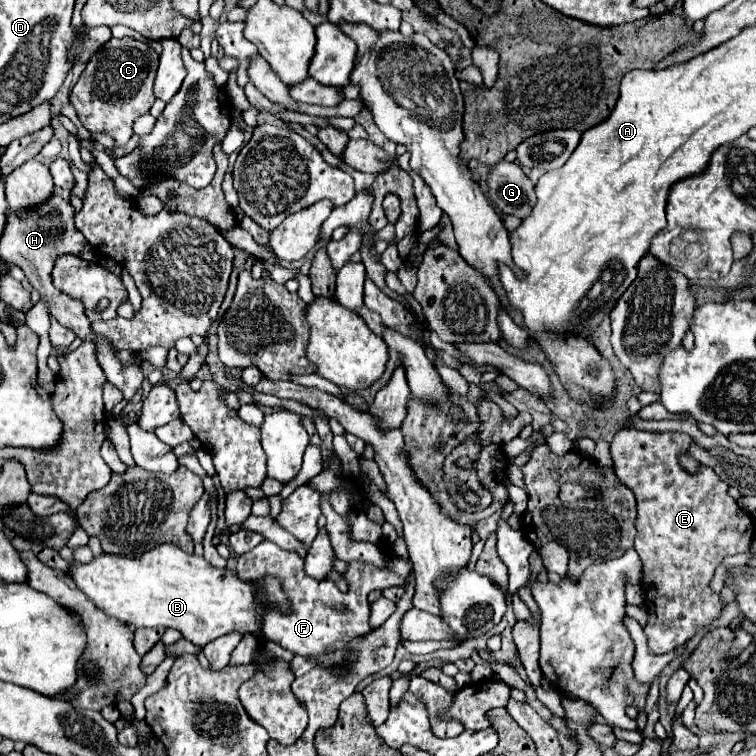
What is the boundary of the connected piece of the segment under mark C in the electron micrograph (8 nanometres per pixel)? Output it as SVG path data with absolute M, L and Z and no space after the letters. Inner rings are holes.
M125 36L125 38L111 38L109 42L105 42L91 56L83 74L79 76L77 84L71 90L71 104L75 106L77 116L83 122L83 126L91 130L91 134L109 134L115 140L115 146L125 146L129 138L133 136L133 122L137 120L137 116L147 114L157 98L153 92L157 62L159 62L159 54L141 40Z

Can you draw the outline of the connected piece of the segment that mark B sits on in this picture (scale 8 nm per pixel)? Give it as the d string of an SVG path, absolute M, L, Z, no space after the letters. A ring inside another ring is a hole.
M161 544L139 556L117 556L103 552L89 564L71 560L67 574L77 588L83 590L87 598L107 616L135 628L175 628L185 640L199 646L205 646L233 630L243 634L257 632L257 618L263 606L287 608L287 598L283 596L277 580L263 582L267 596L259 604L255 600L255 586L241 582L229 570L209 566L205 558L185 554L175 544Z

